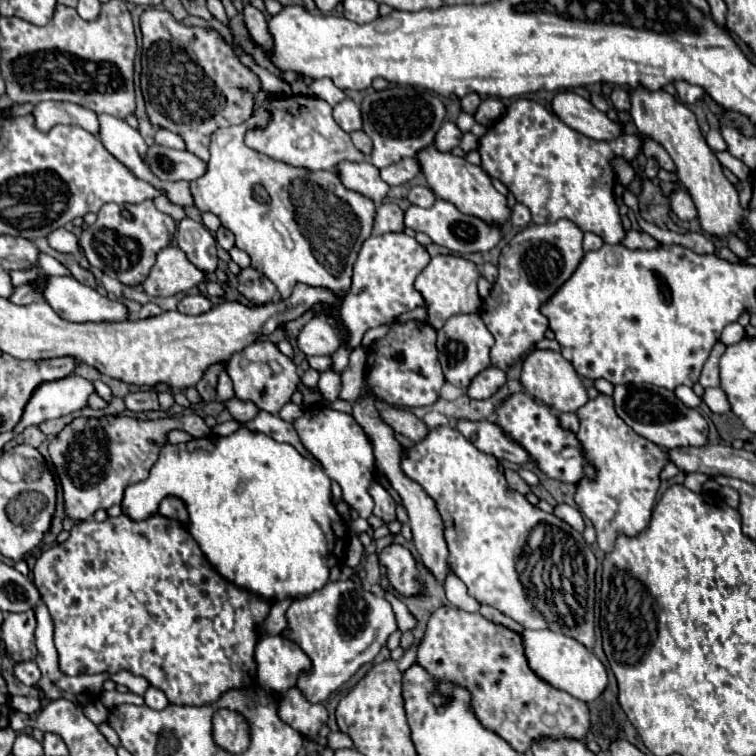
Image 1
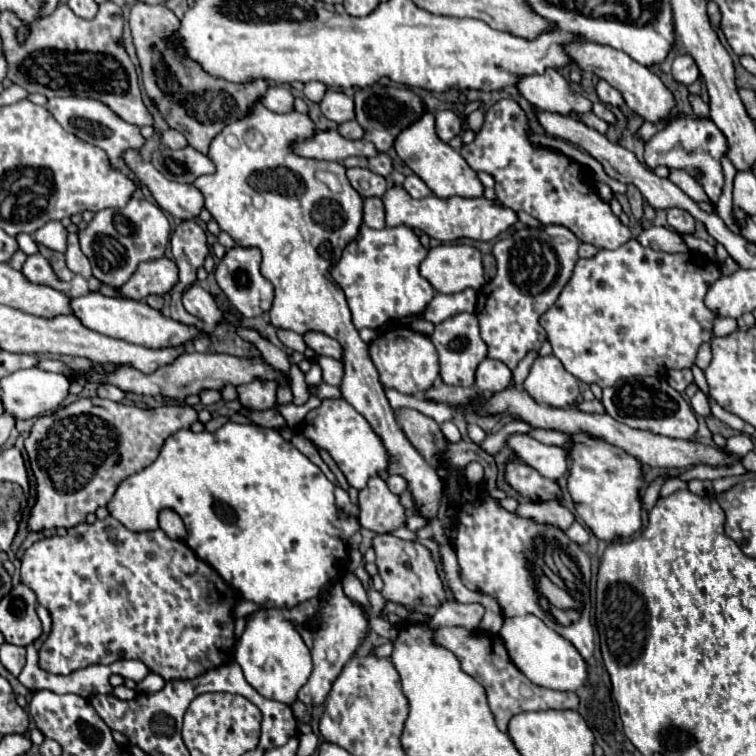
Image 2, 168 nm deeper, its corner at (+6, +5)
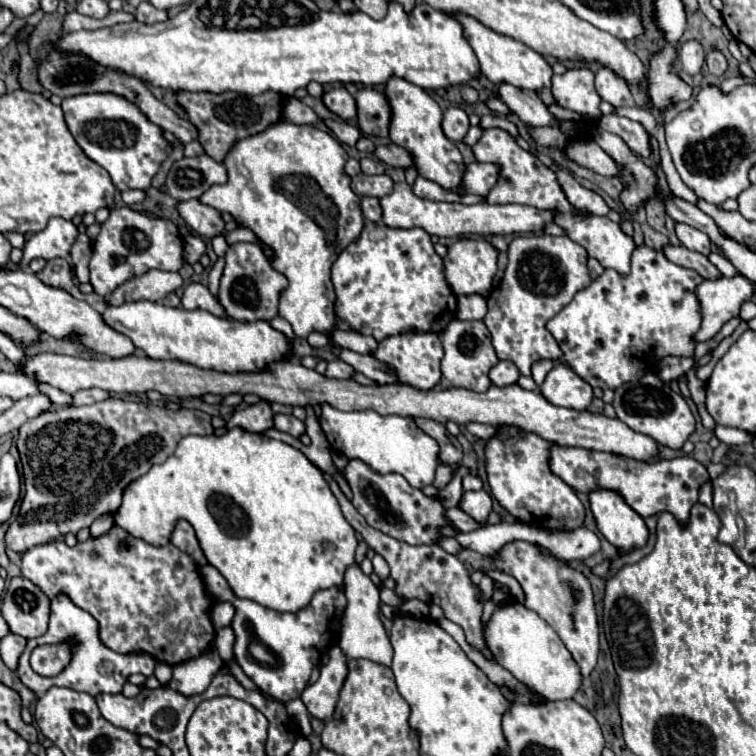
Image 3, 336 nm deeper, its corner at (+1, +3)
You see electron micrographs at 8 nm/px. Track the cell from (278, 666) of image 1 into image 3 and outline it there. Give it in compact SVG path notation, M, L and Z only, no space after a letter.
M210 564L200 566L202 578L206 580L206 588L214 592L220 600L230 600L236 606L236 614L232 620L232 628L236 634L234 642L234 658L238 666L244 670L244 674L260 688L262 694L272 696L280 702L290 702L294 698L300 698L302 690L310 682L310 674L314 668L314 662L318 660L320 652L324 652L326 646L330 646L332 634L338 634L341 628L341 617L347 605L346 596L340 588L328 588L314 594L312 602L296 612L276 612L270 608L262 608L260 604L252 600L240 600L232 594L226 578Z

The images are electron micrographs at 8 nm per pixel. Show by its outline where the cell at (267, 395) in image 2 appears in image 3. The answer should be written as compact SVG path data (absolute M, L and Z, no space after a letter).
M260 400L258 404L252 404L248 408L240 408L232 414L232 418L226 422L226 428L234 428L234 426L242 426L248 432L264 432L266 428L272 428L272 418L274 412L270 408L270 402Z

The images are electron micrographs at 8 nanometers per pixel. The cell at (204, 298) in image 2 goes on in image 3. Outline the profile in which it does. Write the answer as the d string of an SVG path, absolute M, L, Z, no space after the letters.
M190 284L186 290L184 290L184 296L182 296L182 306L186 310L206 310L218 318L228 318L226 316L226 310L222 308L222 304L218 302L218 298L214 298L210 294L210 290L202 284Z

